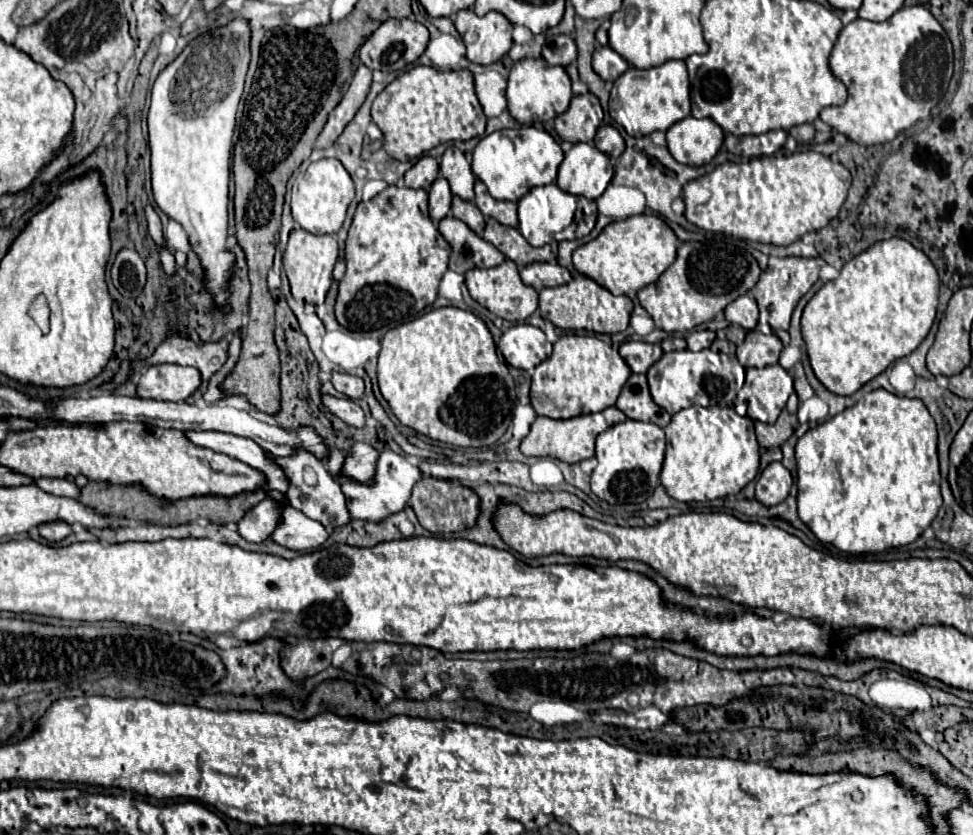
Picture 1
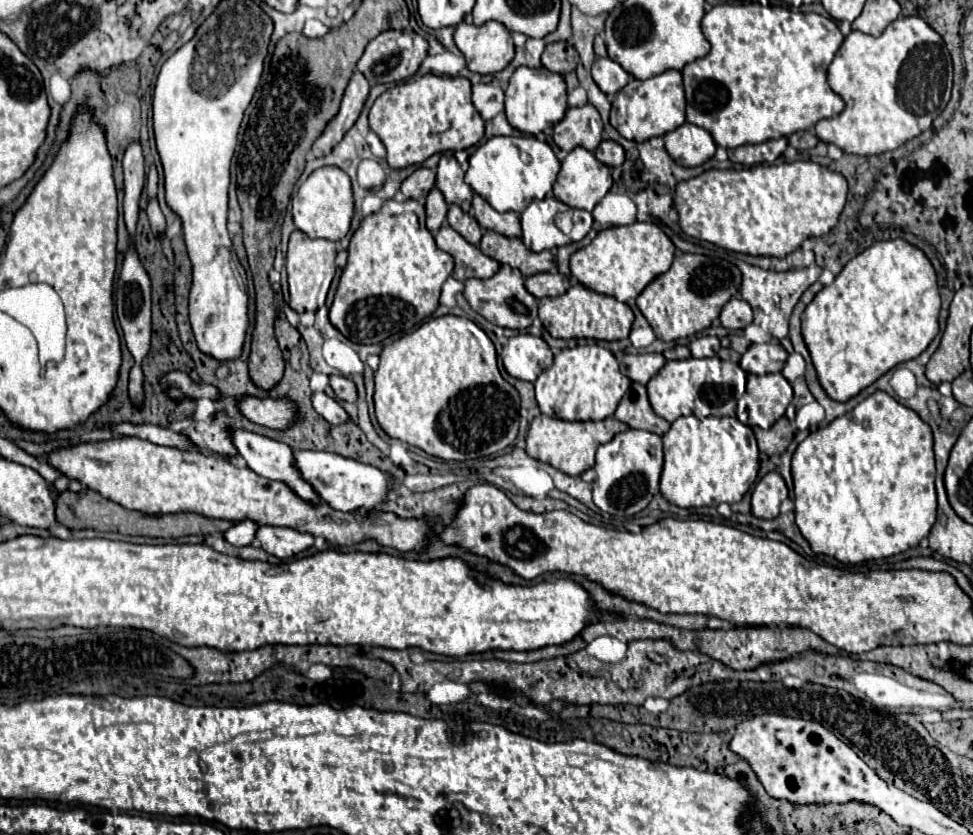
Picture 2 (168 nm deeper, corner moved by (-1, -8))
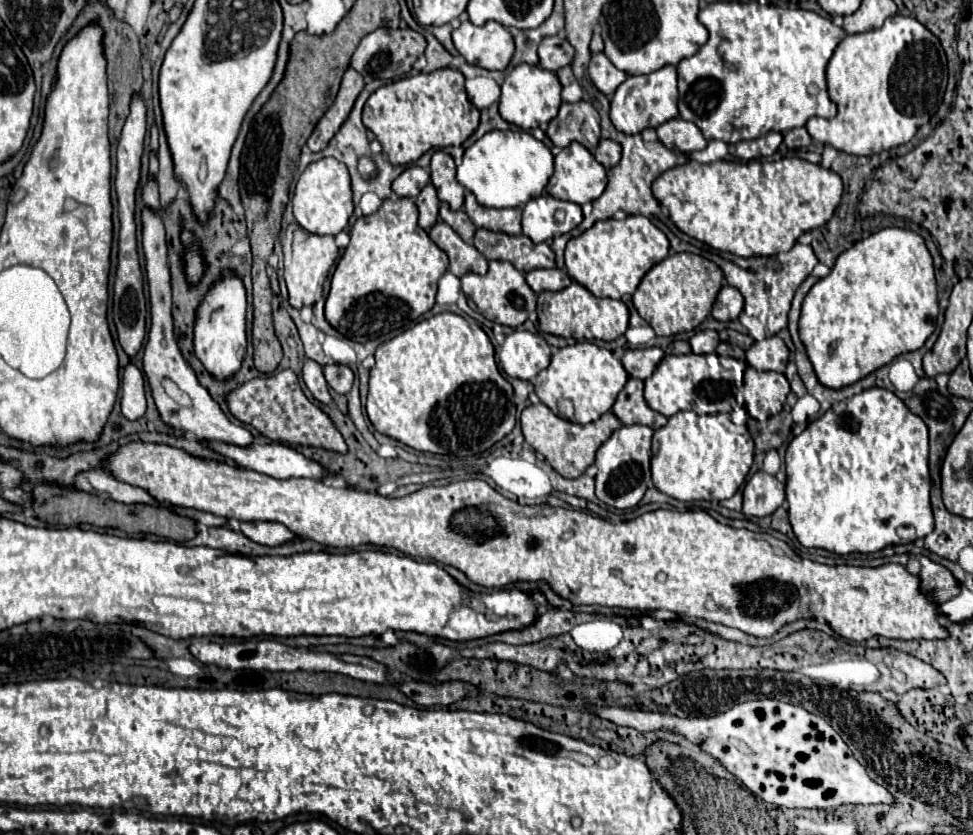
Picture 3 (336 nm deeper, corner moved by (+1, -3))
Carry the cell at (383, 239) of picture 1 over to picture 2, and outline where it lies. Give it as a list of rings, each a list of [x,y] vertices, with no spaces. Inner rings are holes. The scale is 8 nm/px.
[[[388,199],[380,211],[364,217],[350,239],[348,255],[350,261],[342,271],[338,291],[330,307],[330,321],[352,343],[386,345],[416,331],[416,327],[420,327],[436,311],[440,289],[454,269],[452,257],[436,247],[432,233],[424,225],[424,207],[414,199],[406,199],[402,203]]]

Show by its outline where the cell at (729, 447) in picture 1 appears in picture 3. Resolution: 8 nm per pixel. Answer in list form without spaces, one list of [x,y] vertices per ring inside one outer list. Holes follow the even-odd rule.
[[[692,410],[678,412],[668,418],[668,424],[652,436],[652,482],[654,486],[676,500],[724,500],[732,498],[742,486],[754,458],[754,440],[746,426],[736,426],[728,414],[698,416]]]

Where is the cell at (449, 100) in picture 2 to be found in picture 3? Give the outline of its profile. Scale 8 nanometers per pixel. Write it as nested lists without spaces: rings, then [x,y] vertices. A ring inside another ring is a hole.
[[[454,68],[416,74],[380,86],[366,100],[362,122],[372,130],[392,164],[414,164],[430,148],[460,146],[480,122],[478,108],[464,92],[464,76]]]

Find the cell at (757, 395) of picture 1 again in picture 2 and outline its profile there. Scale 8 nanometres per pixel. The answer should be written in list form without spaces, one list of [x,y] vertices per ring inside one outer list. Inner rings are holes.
[[[782,373],[748,375],[743,398],[747,403],[748,425],[768,429],[786,413],[792,401],[792,387]]]

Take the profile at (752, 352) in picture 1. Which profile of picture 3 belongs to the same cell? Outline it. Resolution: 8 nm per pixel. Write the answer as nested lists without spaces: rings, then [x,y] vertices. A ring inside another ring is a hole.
[[[770,336],[750,346],[750,350],[746,352],[746,362],[756,370],[784,372],[788,364],[788,356],[790,356],[790,350],[784,344],[784,340],[778,336]]]

